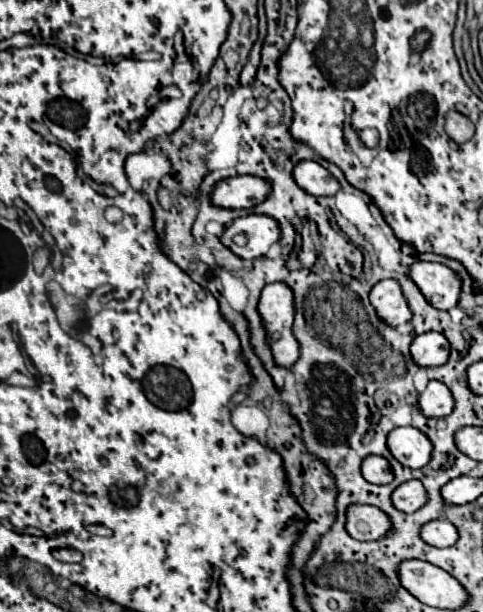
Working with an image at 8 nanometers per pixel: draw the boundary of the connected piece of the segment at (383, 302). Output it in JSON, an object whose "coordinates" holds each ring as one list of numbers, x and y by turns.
{"coordinates":[[393,279,379,281,369,293,369,301,375,307,377,317,389,327,397,327,411,319,411,309,401,293,399,283]]}

